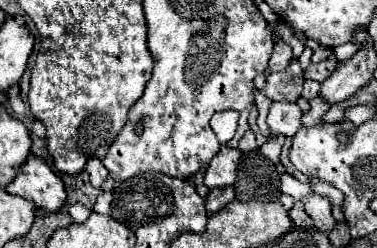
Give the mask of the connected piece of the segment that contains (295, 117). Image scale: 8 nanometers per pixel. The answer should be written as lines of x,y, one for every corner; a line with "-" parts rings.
273,103
267,115
267,125
273,133
283,135
285,139
293,139
293,135
301,127
303,111
295,103

